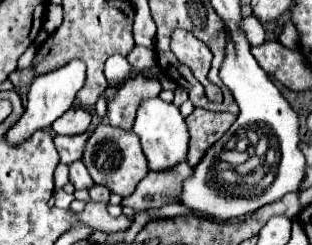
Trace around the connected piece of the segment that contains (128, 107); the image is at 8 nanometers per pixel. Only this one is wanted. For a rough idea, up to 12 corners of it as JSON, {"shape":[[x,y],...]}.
{"shape":[[129,79],[107,103],[113,127],[131,129],[137,105],[159,95],[161,85]]}

